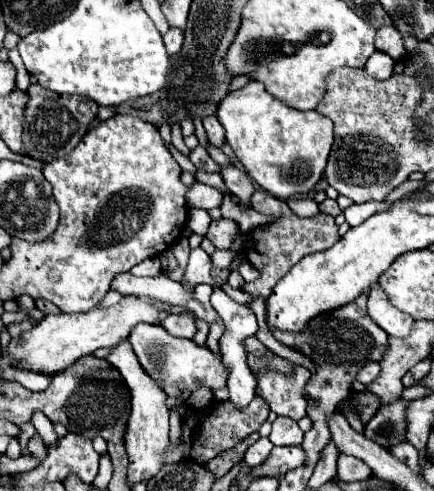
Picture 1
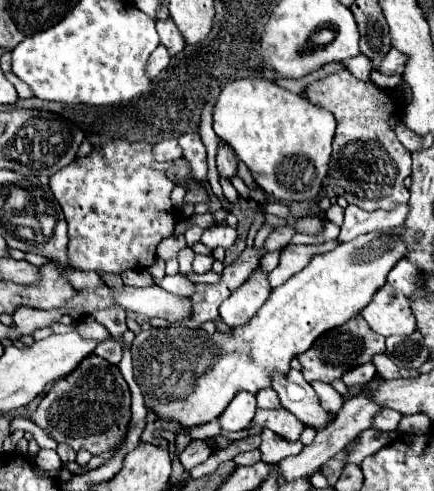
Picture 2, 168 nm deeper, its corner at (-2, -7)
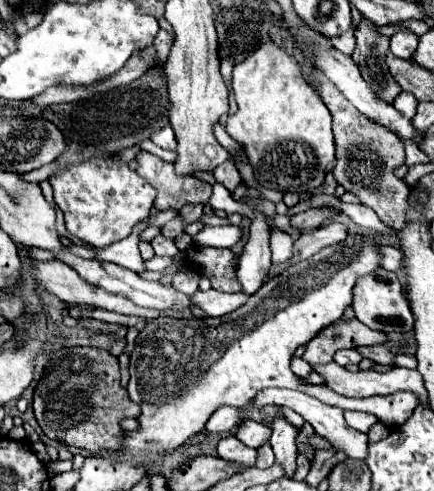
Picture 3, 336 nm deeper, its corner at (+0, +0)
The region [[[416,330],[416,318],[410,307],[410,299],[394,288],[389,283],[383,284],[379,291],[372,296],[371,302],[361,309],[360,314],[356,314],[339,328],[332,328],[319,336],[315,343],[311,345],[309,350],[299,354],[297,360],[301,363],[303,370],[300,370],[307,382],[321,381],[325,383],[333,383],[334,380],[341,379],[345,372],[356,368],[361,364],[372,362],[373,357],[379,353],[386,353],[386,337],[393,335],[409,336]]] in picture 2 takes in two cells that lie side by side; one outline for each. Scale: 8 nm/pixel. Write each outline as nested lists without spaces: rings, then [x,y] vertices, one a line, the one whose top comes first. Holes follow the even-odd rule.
[[[389,283],[383,284],[383,287],[375,292],[371,302],[361,309],[360,315],[363,316],[369,328],[380,336],[403,335],[406,337],[416,330],[416,318],[411,311],[410,299]]]
[[[356,314],[339,328],[332,328],[324,332],[309,350],[297,356],[297,360],[303,367],[303,370],[300,371],[307,382],[333,383],[334,380],[341,379],[343,374],[352,368],[372,362],[373,357],[381,352],[386,353],[386,337],[373,332],[363,316]]]

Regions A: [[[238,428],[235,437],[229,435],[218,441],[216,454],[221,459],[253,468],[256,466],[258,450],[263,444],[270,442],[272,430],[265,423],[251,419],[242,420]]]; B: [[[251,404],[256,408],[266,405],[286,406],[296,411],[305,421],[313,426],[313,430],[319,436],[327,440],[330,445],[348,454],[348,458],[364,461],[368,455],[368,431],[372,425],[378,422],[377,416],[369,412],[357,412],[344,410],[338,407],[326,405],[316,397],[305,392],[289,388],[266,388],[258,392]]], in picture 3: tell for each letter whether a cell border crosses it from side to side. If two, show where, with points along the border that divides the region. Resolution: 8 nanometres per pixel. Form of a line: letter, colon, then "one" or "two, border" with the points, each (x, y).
A: two, border (236, 435), (242, 442), (257, 450)
B: two, border (344, 410), (343, 416), (345, 421), (353, 428), (366, 433)

